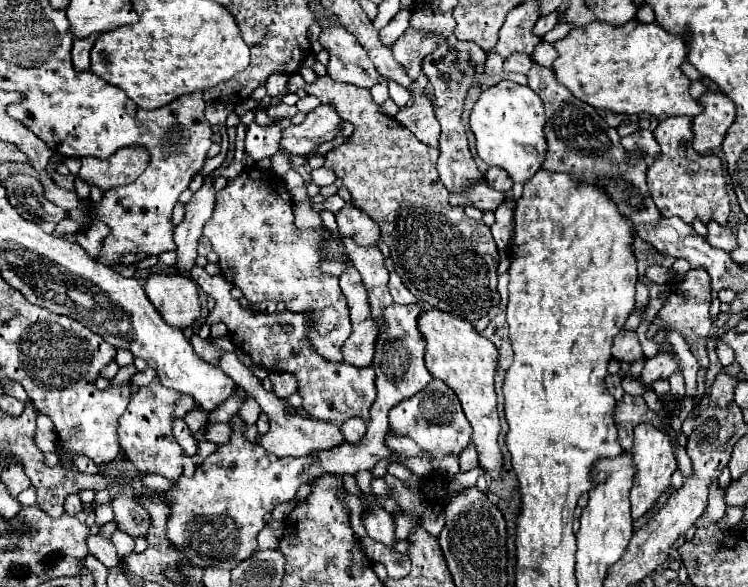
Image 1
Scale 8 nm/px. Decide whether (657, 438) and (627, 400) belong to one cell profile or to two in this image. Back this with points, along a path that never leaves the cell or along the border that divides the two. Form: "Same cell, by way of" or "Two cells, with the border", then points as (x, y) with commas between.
Two cells, with the border (630, 452), (633, 445), (633, 430), (635, 426), (638, 426), (638, 423), (646, 422), (651, 423), (656, 427), (664, 428)

